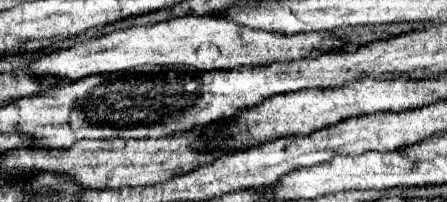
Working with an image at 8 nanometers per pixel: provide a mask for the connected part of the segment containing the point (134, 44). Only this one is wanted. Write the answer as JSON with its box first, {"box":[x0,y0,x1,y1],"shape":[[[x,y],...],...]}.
{"box":[27,17,347,85],"shape":[[[177,17],[171,21],[145,25],[145,27],[127,27],[113,31],[99,39],[83,41],[71,49],[63,49],[41,59],[29,61],[27,67],[39,75],[51,73],[57,77],[57,85],[79,81],[89,75],[113,73],[113,71],[131,71],[141,65],[191,65],[199,71],[225,71],[225,69],[243,69],[271,65],[277,61],[297,61],[307,59],[313,53],[337,53],[347,45],[335,33],[329,31],[311,31],[311,33],[281,33],[281,31],[263,31],[237,25],[223,17]]]}

